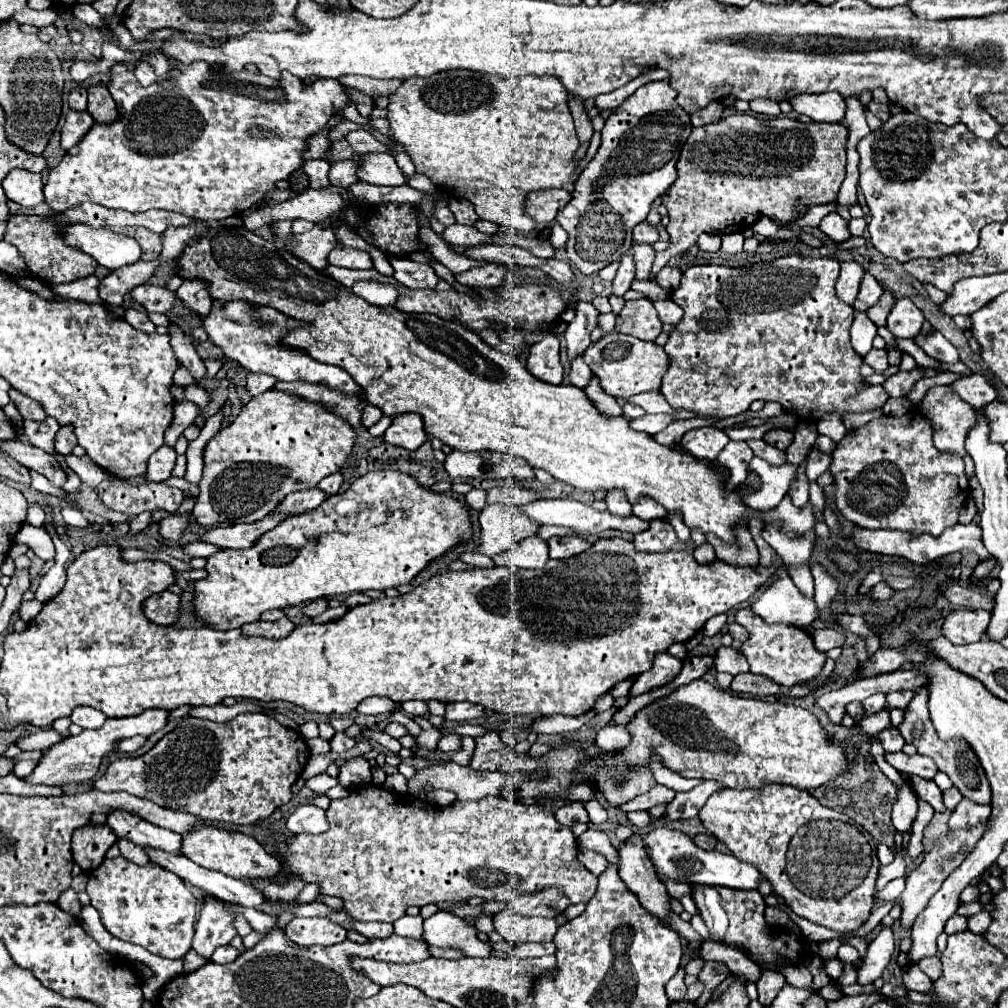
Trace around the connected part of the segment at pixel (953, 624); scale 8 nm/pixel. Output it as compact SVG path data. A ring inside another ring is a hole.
M952 610L942 626L942 634L952 644L972 644L982 640L992 612L988 610Z

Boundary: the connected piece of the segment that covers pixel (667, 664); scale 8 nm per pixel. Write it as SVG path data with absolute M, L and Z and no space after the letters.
M668 652L656 654L652 668L634 680L634 686L630 688L630 696L636 696L672 682L680 670L682 670L682 660L674 658Z

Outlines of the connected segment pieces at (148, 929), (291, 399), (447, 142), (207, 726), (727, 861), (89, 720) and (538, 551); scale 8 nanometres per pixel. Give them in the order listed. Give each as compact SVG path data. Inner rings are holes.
M122 856L106 858L88 874L86 892L112 936L138 944L162 958L182 958L190 950L196 898L188 884L162 866L152 862L148 866L136 866Z
M266 390L264 394L252 398L242 406L236 420L222 428L204 448L204 474L200 480L200 494L192 510L198 524L206 528L214 526L232 526L240 522L256 522L270 514L290 492L310 490L322 478L338 472L352 446L356 442L356 432L350 422L342 416L336 416L320 402L308 402L296 394Z
M452 70L452 72L442 72L442 74L434 74L430 78L408 78L406 82L402 82L402 86L396 90L396 94L390 96L390 104L388 104L388 122L390 122L390 134L394 140L398 140L410 160L416 166L418 174L428 176L440 190L448 190L454 198L466 198L474 204L476 214L482 220L490 220L496 222L498 226L508 226L512 230L518 232L532 232L534 230L534 220L530 220L524 214L524 196L530 190L546 190L546 188L562 188L562 184L572 180L572 172L576 168L576 162L572 160L574 152L578 150L578 138L576 138L576 130L574 130L574 122L572 122L572 112L568 108L568 94L562 82L558 82L558 78L534 78L534 76L526 76L526 78L494 78L490 74L478 74L478 72L470 72L470 70Z
M238 714L230 722L212 722L186 716L178 726L156 742L152 750L138 758L118 758L110 762L106 774L94 782L94 788L102 792L128 792L132 796L156 802L158 806L192 812L210 822L222 824L250 824L270 816L280 804L286 804L292 794L292 782L302 774L308 762L310 750L304 738L284 728L268 714Z
M658 826L646 834L646 848L648 856L662 878L676 880L676 882L690 882L690 884L708 884L708 886L728 886L738 890L756 890L762 874L756 866L738 860L732 854L724 854L718 850L702 850L694 844L692 836L672 830L668 826Z
M78 706L78 708L72 712L70 720L72 720L74 724L82 726L82 728L92 728L92 730L96 730L96 728L100 728L100 726L104 724L106 714L102 714L102 712L98 712L98 710L94 710L94 708Z
M530 536L518 542L518 546L514 546L512 550L496 554L492 560L496 566L542 568L548 560L548 542L538 536Z

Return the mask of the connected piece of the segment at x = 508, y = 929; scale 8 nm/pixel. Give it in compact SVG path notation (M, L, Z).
M510 912L494 914L494 928L506 942L552 942L558 922L554 918L524 918Z

